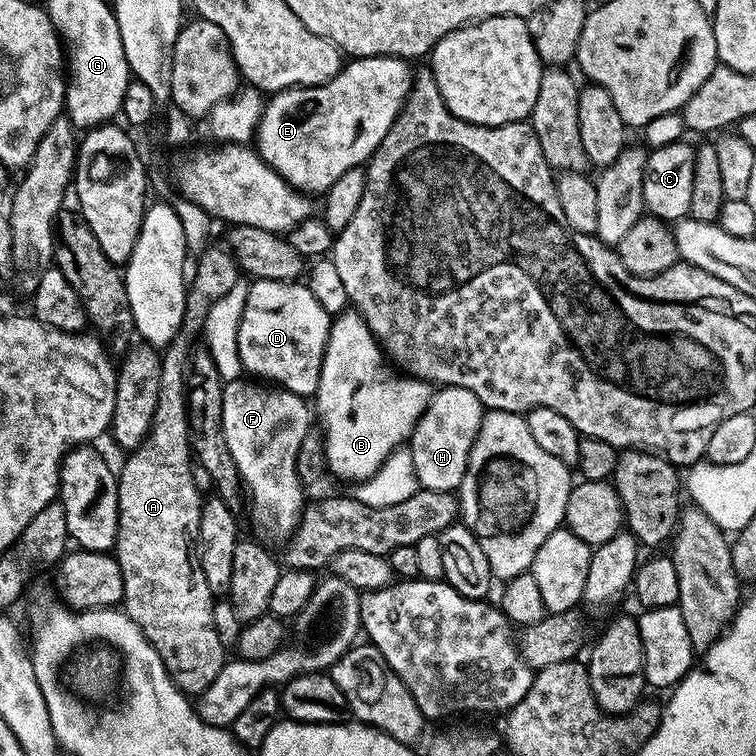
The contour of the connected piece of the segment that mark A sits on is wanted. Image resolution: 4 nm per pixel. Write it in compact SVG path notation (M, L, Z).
M208 246L195 260L196 269L191 269L187 285L185 316L176 336L162 352L158 406L152 425L147 438L118 472L118 534L114 549L122 570L123 611L158 650L170 678L185 694L207 690L226 663L226 645L218 638L218 630L214 630L214 597L194 551L202 495L192 477L194 453L188 439L190 349L197 343L196 336L198 340L204 331L210 306L242 280L236 257L227 247Z

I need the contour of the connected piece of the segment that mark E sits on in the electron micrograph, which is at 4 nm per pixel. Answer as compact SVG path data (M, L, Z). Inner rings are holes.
M357 56L341 67L333 80L309 88L287 88L271 93L268 105L263 105L260 122L256 126L254 147L256 153L291 188L305 194L323 194L346 170L367 165L378 150L382 138L390 130L394 118L402 110L412 92L414 68L407 59L398 56Z

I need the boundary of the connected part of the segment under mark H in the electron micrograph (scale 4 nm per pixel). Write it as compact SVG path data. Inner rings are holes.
M444 386L433 395L420 420L416 421L410 437L410 447L414 458L414 474L416 475L416 483L421 489L450 493L455 493L459 489L462 478L466 474L466 462L470 458L470 450L474 446L474 438L484 421L485 411L484 403L465 388Z

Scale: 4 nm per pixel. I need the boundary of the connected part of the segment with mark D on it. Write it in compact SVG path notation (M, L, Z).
M252 280L248 284L246 306L238 326L238 354L245 373L253 372L253 377L271 382L285 392L312 398L320 381L333 317L328 316L319 298L302 285L286 280Z

